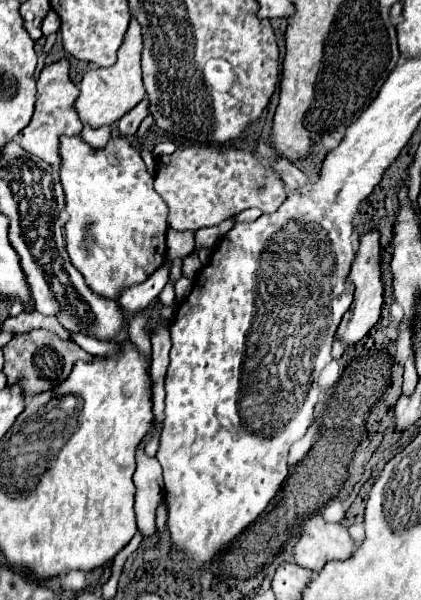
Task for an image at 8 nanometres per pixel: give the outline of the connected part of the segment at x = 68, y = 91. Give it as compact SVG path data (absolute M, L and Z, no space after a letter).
M58 59L50 65L46 65L38 77L38 93L36 93L36 111L32 115L32 121L20 131L18 143L32 155L44 159L52 167L60 167L62 157L60 157L60 137L68 135L80 135L82 133L82 123L74 111L74 101L78 99L78 87L70 81L68 77L70 71L70 61L68 59Z

